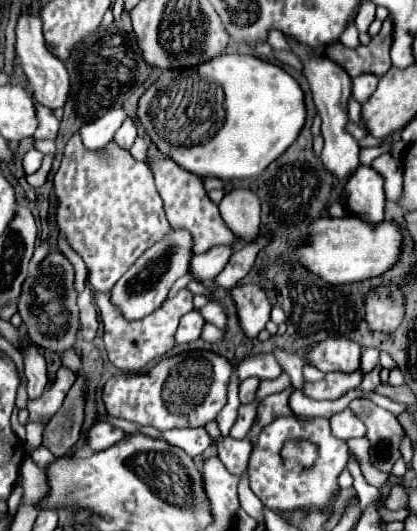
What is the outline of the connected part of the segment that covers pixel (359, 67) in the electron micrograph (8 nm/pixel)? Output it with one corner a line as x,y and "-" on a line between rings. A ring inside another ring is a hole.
390,19
384,21
380,33
376,37
372,37
372,41
368,45
360,45
354,49
344,47
342,43
332,43
326,49
326,55
336,61
338,65
342,65
350,77
356,75
364,75
364,73
372,73
382,77
390,67
390,35
392,35
392,27
390,27

